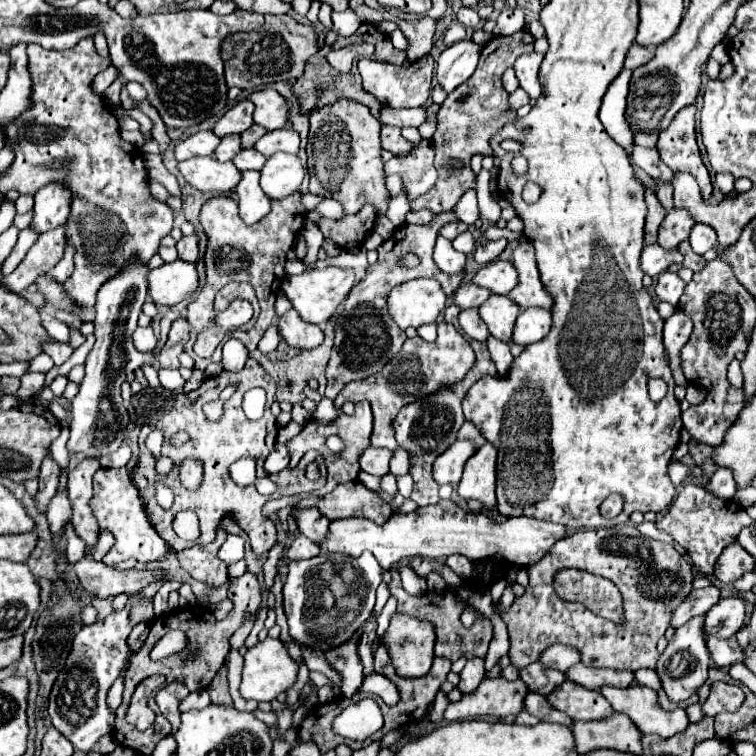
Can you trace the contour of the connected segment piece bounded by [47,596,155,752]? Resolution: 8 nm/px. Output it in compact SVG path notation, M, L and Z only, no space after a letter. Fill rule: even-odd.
M139 598L131 606L121 612L109 614L103 620L95 620L93 624L85 624L77 636L73 638L71 652L67 654L65 668L59 672L51 694L47 712L51 716L53 726L77 748L89 752L97 740L105 734L113 732L115 712L109 710L107 692L113 682L119 678L131 650L127 646L127 638L131 630L139 622L151 622L155 618L153 598Z

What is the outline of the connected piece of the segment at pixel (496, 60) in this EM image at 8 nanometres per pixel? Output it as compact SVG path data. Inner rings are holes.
M521 30L513 36L493 38L491 42L487 42L483 46L479 66L471 74L471 78L445 98L445 102L441 104L441 110L437 114L437 132L433 134L433 146L437 146L435 148L435 166L439 172L439 180L427 194L413 200L411 210L427 208L433 214L447 212L459 202L459 198L467 190L475 188L475 174L469 166L471 156L481 154L481 152L491 154L493 152L489 146L491 134L497 132L507 120L513 118L513 116L509 116L509 112L511 112L509 102L507 102L509 94L501 86L501 76L509 66L513 66L513 62L523 52L533 50L533 42L535 42L535 38L527 30ZM445 146L451 146L451 148L445 148Z

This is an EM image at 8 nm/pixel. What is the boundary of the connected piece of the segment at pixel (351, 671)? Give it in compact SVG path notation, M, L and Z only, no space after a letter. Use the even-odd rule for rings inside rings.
M361 628L357 632L357 636L353 638L353 642L347 642L325 654L325 658L331 662L331 666L343 674L343 696L345 698L351 698L353 694L357 694L363 684L363 674L361 674L359 654L357 654L359 636L361 636Z

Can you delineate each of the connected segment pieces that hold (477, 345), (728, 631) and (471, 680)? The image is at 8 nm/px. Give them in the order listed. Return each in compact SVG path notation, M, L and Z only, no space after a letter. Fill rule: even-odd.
M471 340L471 346L477 354L475 366L469 370L469 374L455 382L453 386L443 386L439 388L435 394L415 400L407 406L403 406L403 410L399 410L399 414L395 416L393 428L395 428L395 436L401 448L405 448L411 454L411 468L409 474L413 476L415 484L413 484L413 494L411 500L415 500L419 506L423 504L435 504L439 502L439 486L435 486L435 480L431 478L431 462L437 458L437 454L445 452L457 438L457 432L461 428L463 422L463 410L461 410L461 402L467 394L467 390L471 388L471 384L475 384L479 378L487 376L487 374L497 374L495 364L491 362L489 350L485 342L475 342Z
M721 598L705 614L705 630L719 638L731 638L745 624L745 604L741 598Z
M471 658L461 672L461 682L459 682L461 692L463 694L473 692L483 678L485 678L485 660L483 658Z

